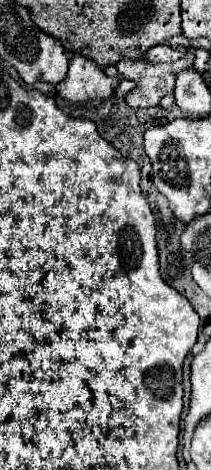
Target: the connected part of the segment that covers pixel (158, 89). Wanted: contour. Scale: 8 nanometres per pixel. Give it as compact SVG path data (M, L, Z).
M188 52L178 62L154 66L146 60L120 60L116 64L118 72L136 82L136 88L126 94L126 102L132 108L150 108L158 106L162 96L174 94L176 74L194 64L194 54Z

